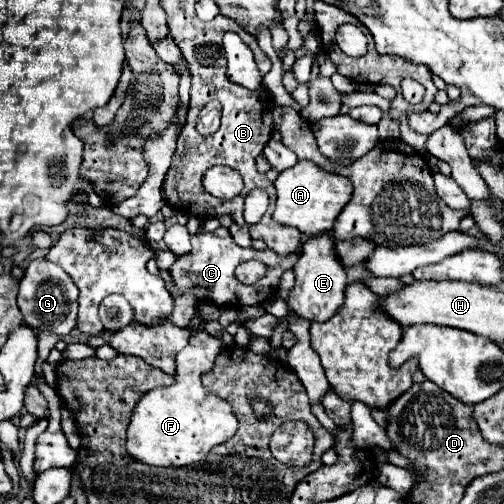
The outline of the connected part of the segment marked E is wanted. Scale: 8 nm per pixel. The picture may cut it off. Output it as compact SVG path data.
M327 232L315 238L309 238L301 250L303 254L299 256L293 272L295 272L295 286L289 292L289 308L299 314L299 318L305 320L329 320L343 304L343 294L347 288L347 272L341 264L341 260L337 260L337 254L333 252L333 236L329 236Z

